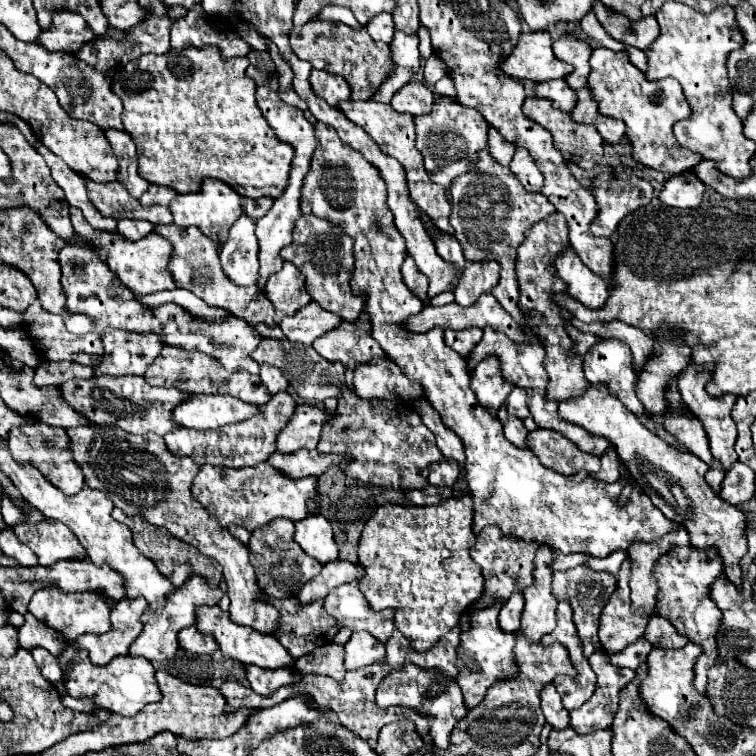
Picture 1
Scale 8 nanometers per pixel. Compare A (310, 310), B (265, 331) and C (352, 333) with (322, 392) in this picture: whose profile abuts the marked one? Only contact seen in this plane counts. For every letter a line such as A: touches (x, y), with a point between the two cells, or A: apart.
A: touches (298, 342)
B: touches (275, 338)
C: touches (328, 359)

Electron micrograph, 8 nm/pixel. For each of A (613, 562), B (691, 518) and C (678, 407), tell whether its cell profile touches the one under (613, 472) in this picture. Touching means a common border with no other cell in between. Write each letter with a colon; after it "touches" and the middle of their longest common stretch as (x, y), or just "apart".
A: apart
B: touches (617, 453)
C: apart

